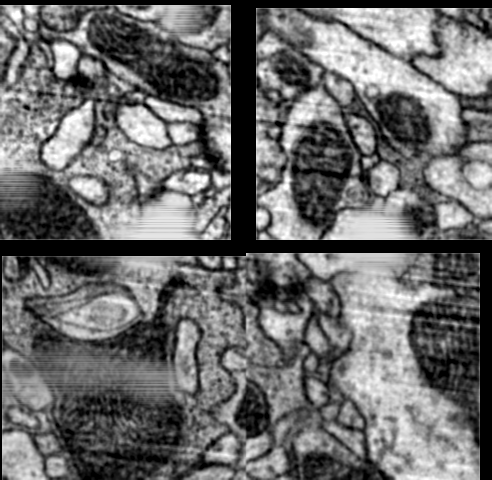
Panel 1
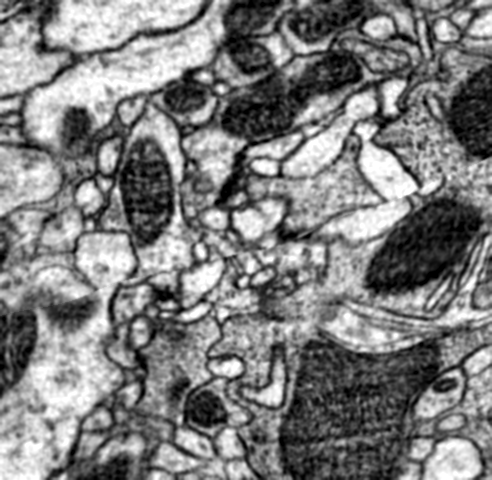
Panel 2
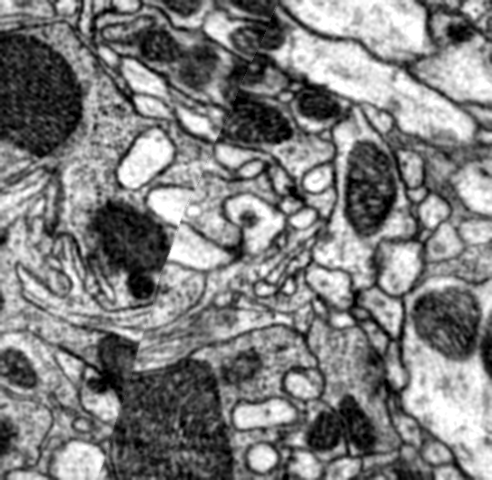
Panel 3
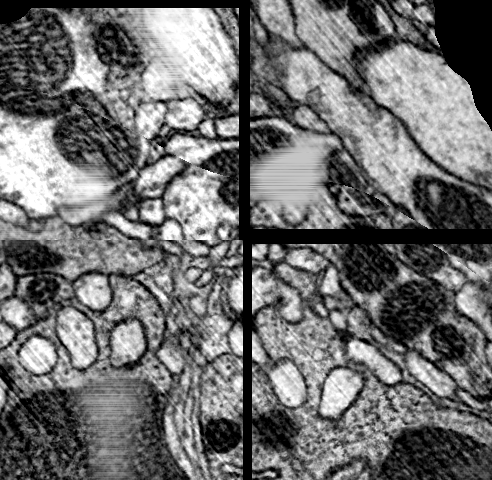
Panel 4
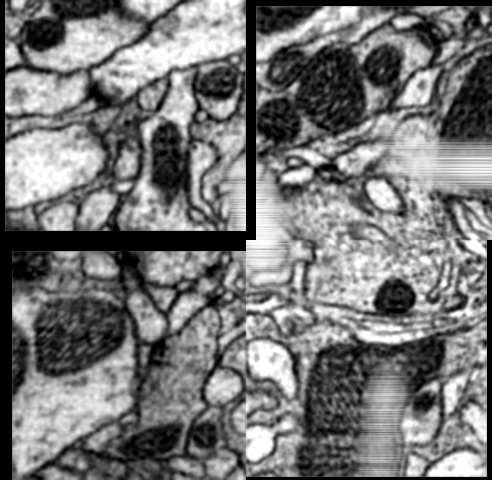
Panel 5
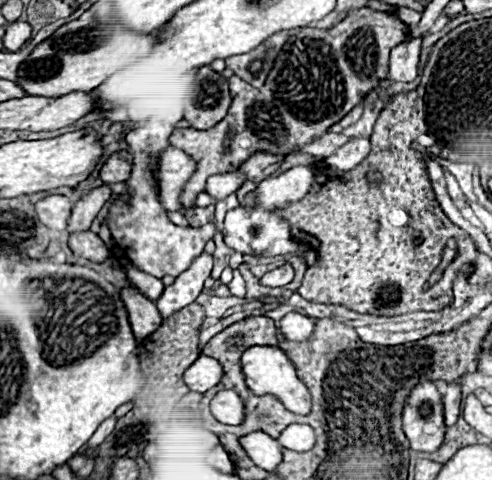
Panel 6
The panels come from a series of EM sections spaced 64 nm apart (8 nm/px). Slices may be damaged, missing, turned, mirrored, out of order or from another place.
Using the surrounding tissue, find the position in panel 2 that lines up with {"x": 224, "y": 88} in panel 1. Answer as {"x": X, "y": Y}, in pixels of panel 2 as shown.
{"x": 219, "y": 123}

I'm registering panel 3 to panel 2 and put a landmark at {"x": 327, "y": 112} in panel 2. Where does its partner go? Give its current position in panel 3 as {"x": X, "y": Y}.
{"x": 185, "y": 91}

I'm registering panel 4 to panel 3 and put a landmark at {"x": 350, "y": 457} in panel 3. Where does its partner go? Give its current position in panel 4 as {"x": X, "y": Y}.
{"x": 12, "y": 275}

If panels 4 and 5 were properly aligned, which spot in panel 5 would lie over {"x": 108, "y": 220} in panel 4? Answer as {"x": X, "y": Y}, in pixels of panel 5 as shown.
{"x": 156, "y": 345}

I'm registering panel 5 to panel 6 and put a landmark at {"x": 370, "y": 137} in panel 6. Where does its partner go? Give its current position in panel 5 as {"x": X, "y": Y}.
{"x": 378, "y": 157}

